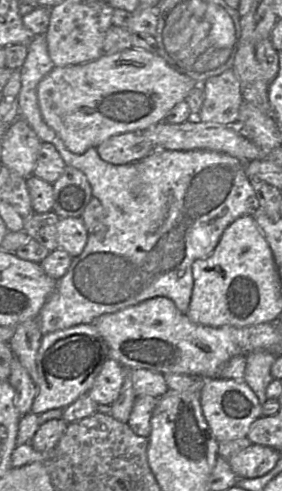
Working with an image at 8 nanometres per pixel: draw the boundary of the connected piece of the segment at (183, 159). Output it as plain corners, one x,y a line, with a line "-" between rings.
46,33
35,35
28,45
26,59
19,68
21,88
16,98
19,118
33,129
41,142
53,144
66,165
84,173
91,186
92,197
96,197
104,207
106,219
105,227
89,234
82,253
73,258
67,272
57,280
55,289
38,316
42,334
92,323
101,315
114,313
158,296
171,299
186,314
194,286
194,261
208,257
225,229
237,218
253,215
257,208
257,198
245,172
246,162
209,150
155,149
144,159
124,165
114,165
102,160
96,147
91,147
82,154
75,154
44,122
38,105
37,86
54,67
47,51

